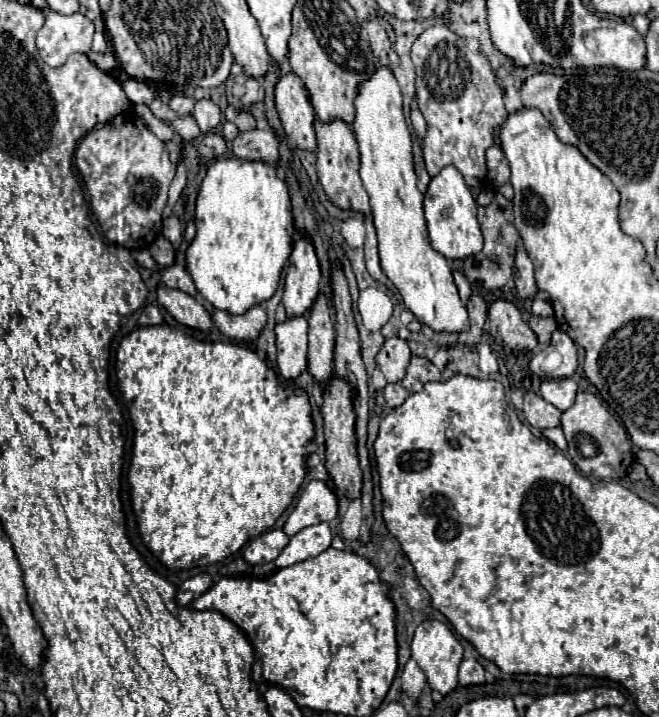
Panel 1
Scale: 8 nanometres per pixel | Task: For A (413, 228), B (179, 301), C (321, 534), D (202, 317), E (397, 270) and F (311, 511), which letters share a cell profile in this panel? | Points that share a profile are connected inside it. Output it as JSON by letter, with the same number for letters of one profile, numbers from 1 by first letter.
{"A":1,"B":2,"C":3,"D":2,"E":1,"F":4}

